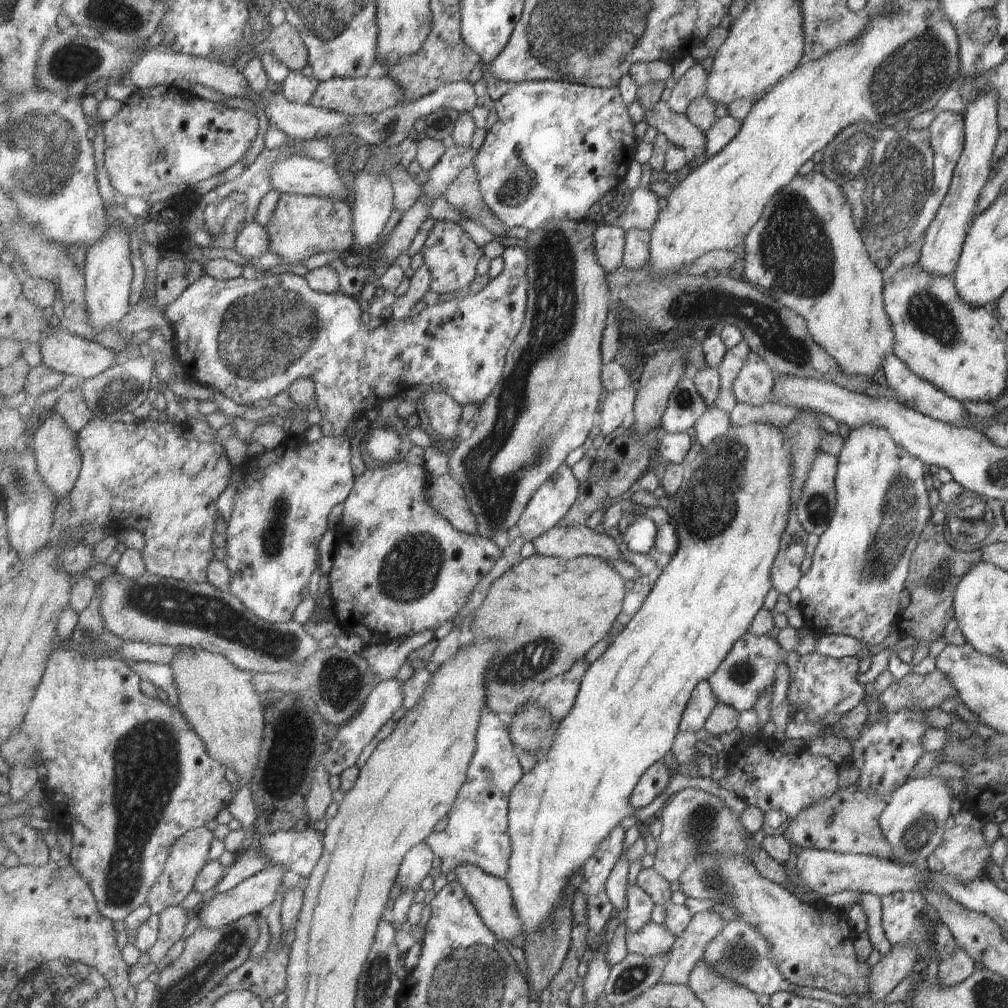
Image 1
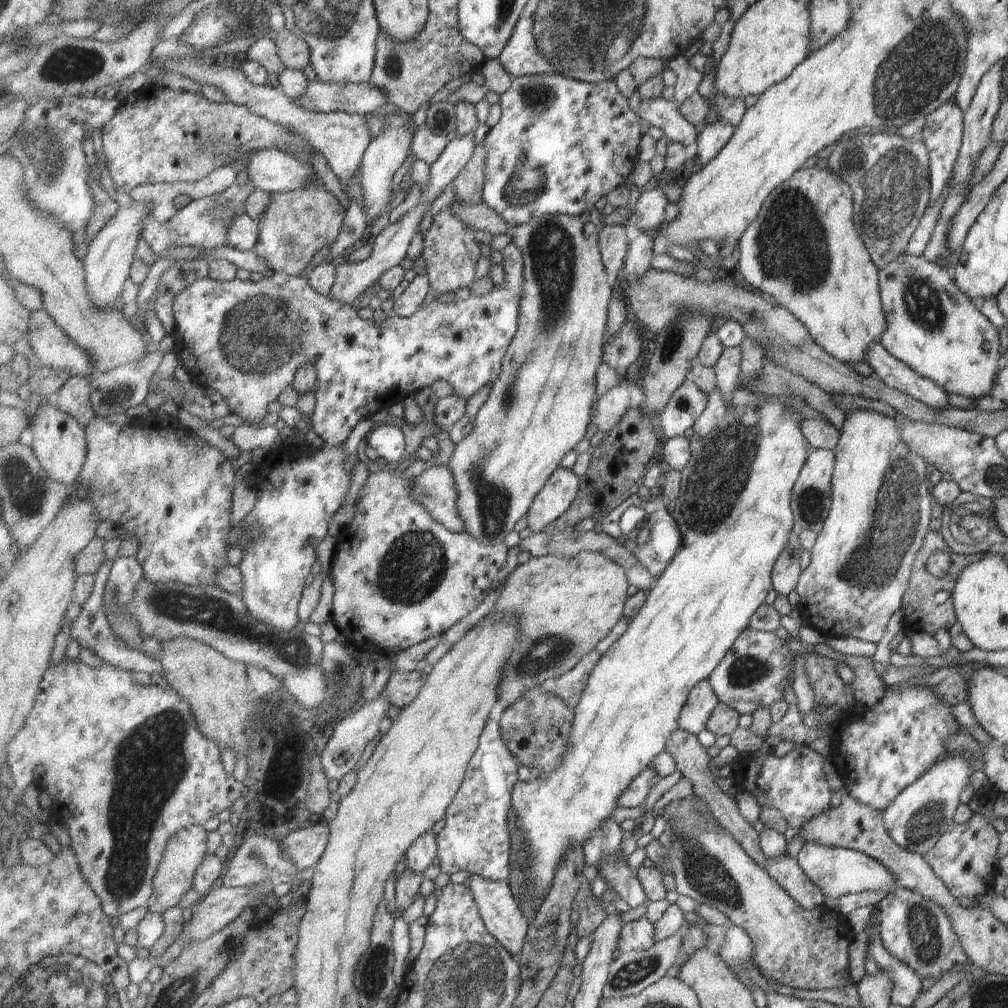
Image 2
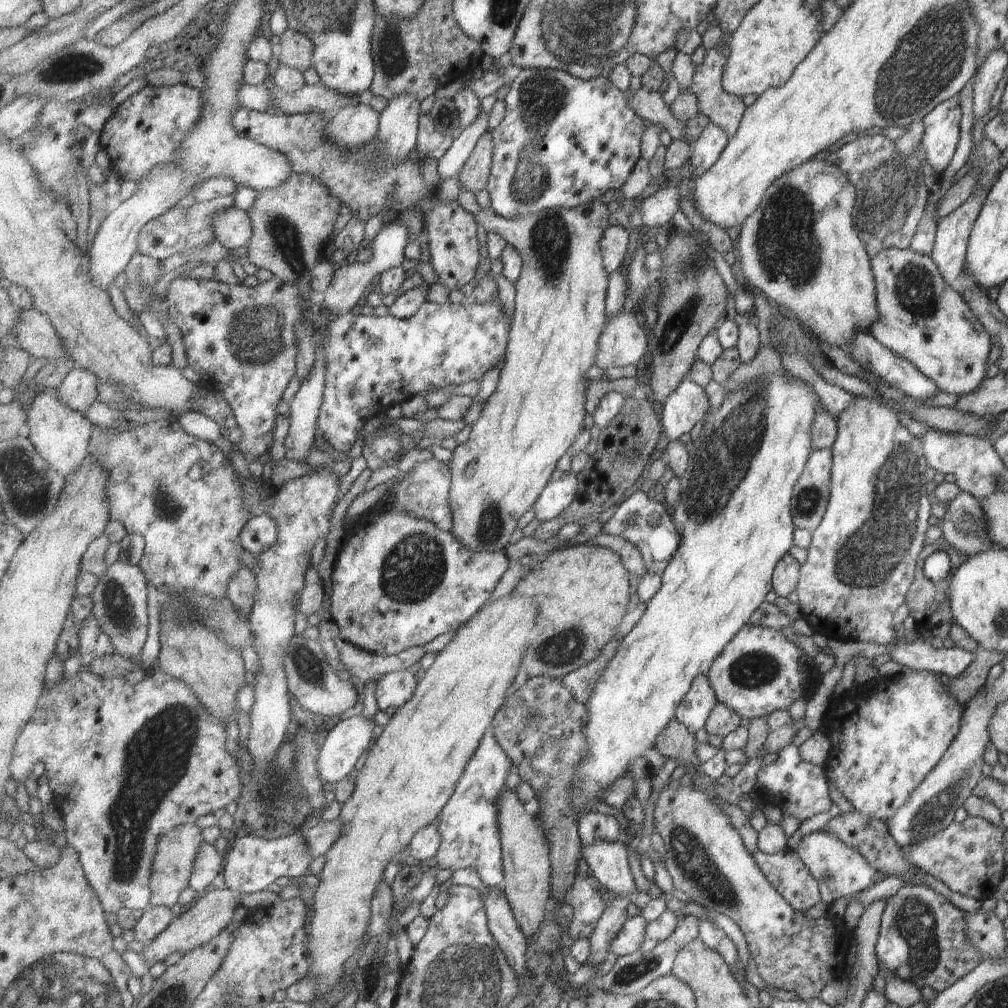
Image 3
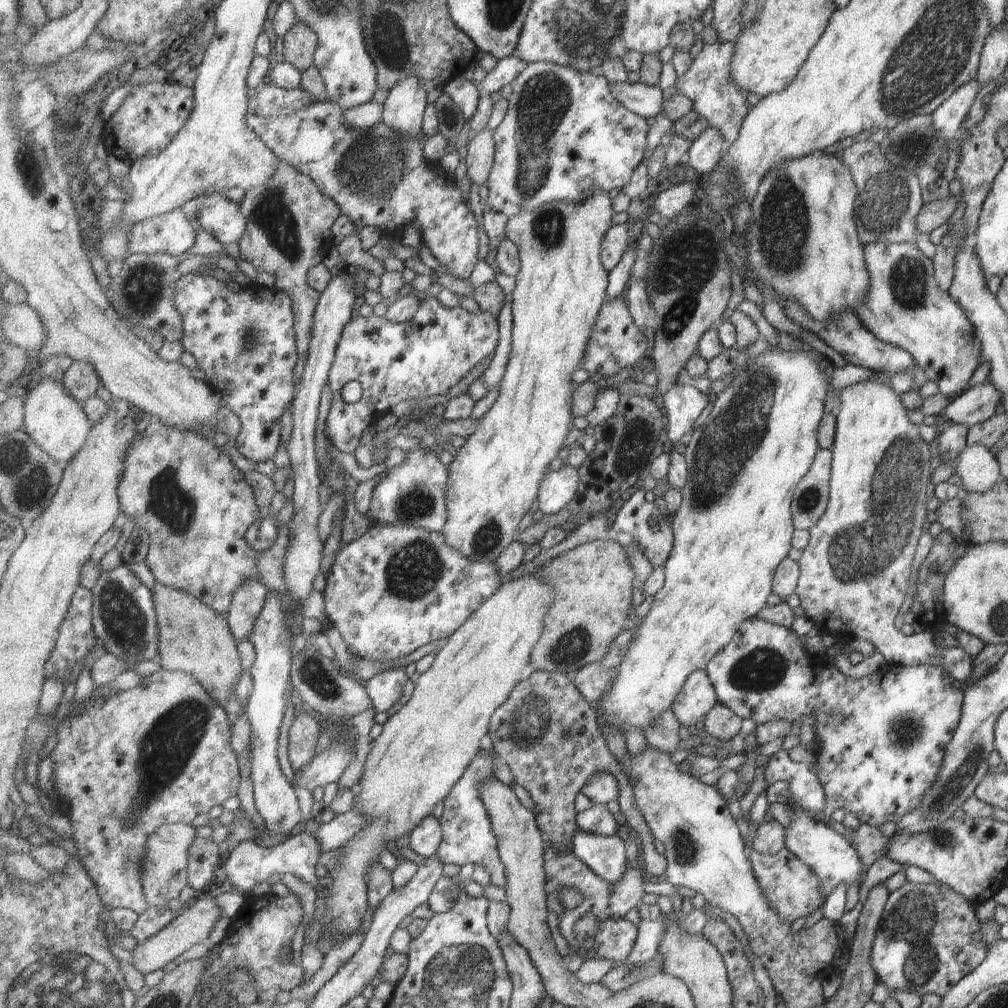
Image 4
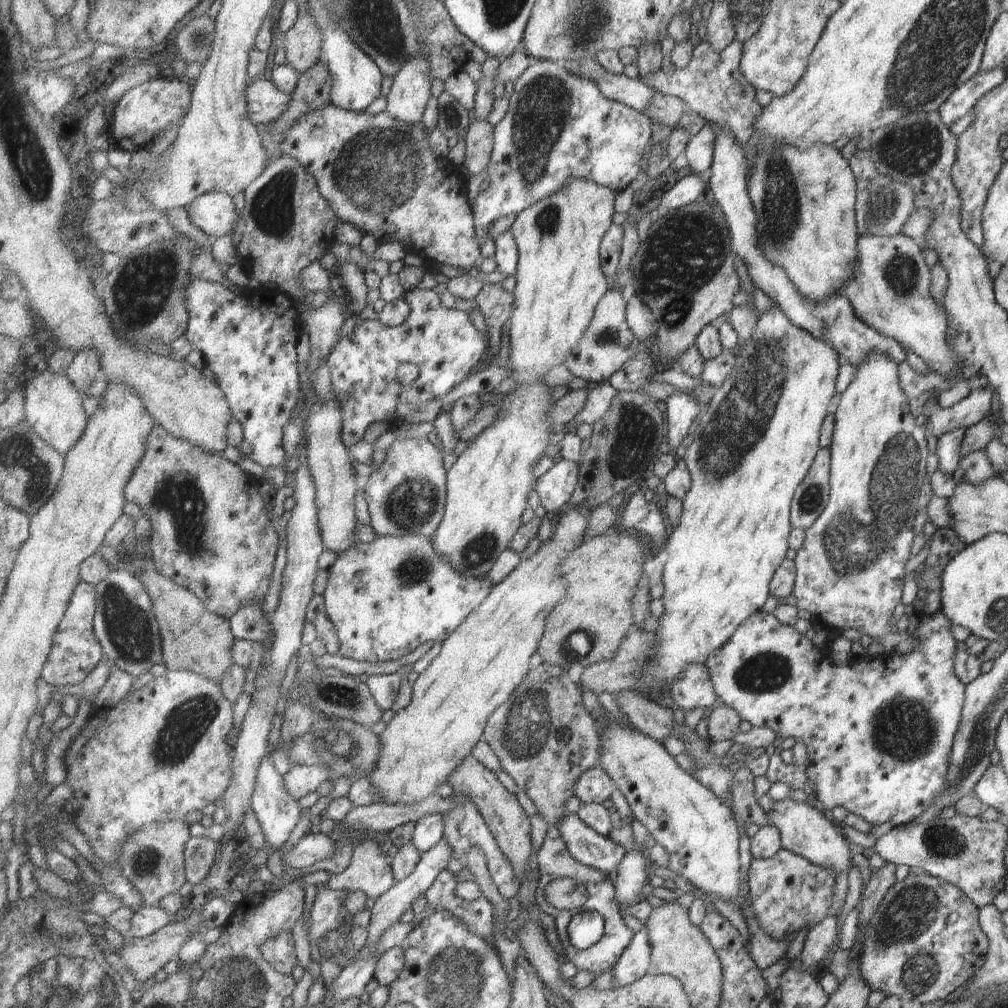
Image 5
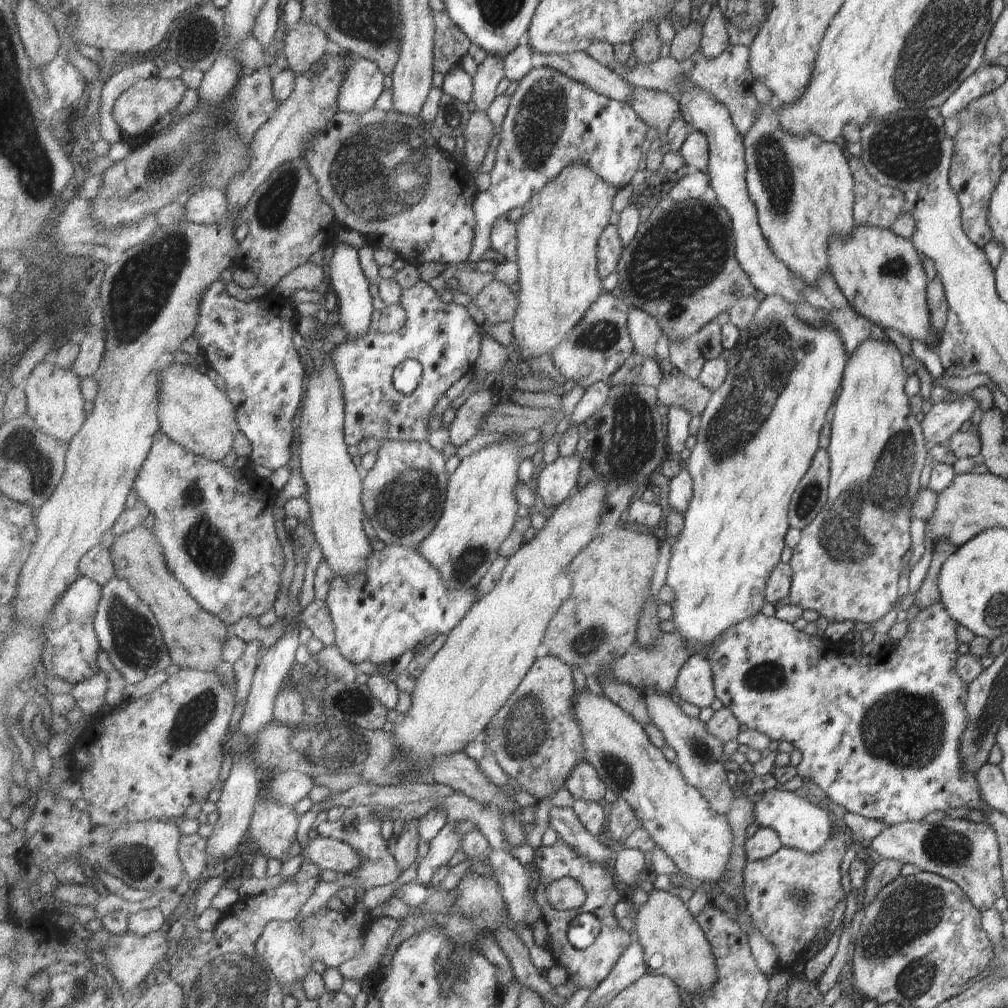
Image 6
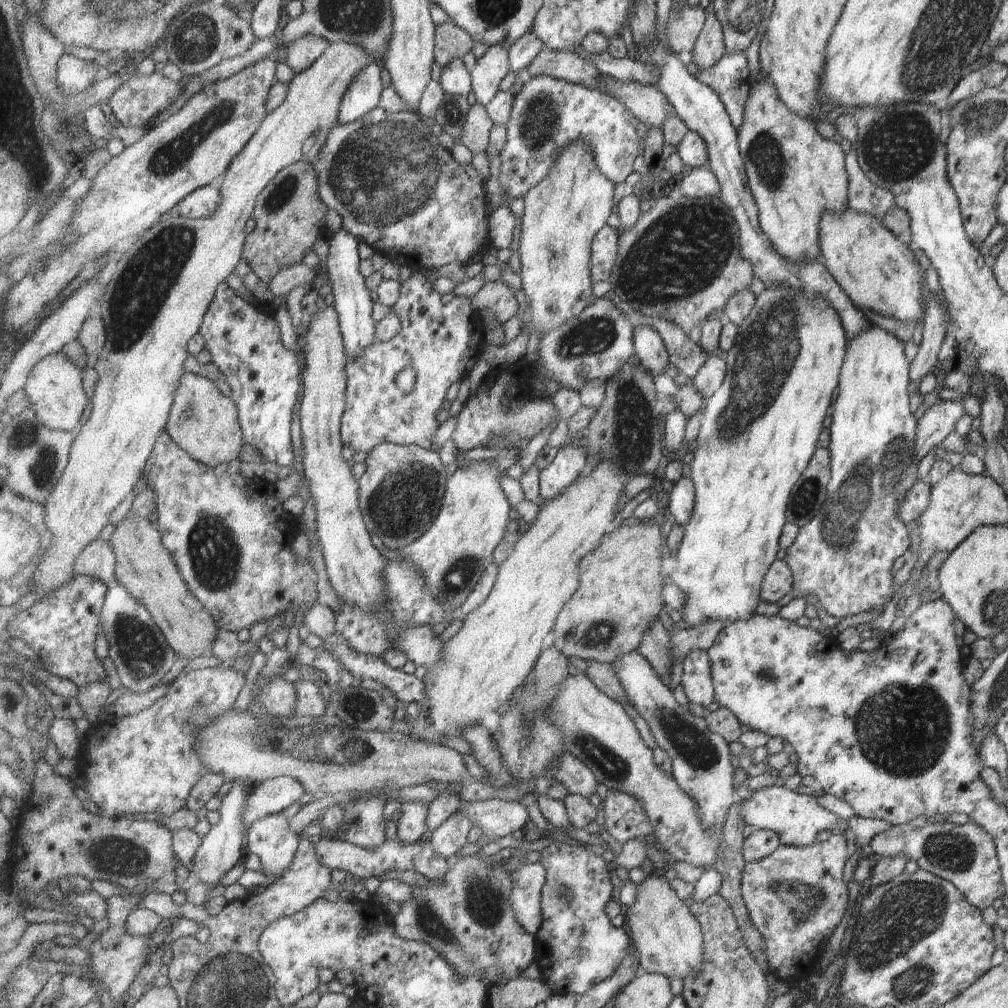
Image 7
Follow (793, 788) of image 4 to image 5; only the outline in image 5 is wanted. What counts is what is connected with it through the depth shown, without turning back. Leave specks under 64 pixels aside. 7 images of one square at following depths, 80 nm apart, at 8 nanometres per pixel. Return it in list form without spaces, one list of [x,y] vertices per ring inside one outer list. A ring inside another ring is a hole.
[[[775,751],[768,757],[768,767],[765,778],[773,784],[774,782],[791,784],[794,789],[799,789],[805,796],[807,796],[808,803],[815,797],[811,796],[813,784],[806,775],[805,769],[801,765],[786,765],[779,759],[778,751]]]

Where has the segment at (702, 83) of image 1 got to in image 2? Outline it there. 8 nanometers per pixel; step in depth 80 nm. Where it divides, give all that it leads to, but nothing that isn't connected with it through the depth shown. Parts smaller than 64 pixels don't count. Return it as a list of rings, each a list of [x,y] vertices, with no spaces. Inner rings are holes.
[[[679,56],[669,60],[668,66],[675,73],[677,80],[674,86],[673,102],[681,108],[691,96],[695,96],[701,86],[704,74],[691,68],[689,59],[686,56]]]

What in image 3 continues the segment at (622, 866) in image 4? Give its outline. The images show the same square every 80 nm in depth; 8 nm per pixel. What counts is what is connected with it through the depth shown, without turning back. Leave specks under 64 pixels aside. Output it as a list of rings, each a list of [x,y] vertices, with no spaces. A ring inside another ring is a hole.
[[[616,840],[583,844],[580,854],[596,879],[603,883],[612,895],[623,895],[635,900],[638,893],[637,884],[631,874],[627,848],[623,842]]]

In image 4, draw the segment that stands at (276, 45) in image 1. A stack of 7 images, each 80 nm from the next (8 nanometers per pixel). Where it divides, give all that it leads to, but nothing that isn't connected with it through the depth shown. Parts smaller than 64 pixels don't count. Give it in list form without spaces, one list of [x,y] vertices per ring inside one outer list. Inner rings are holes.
[[[299,21],[282,39],[285,46],[284,62],[293,64],[301,72],[314,65],[314,56],[319,43],[313,29]]]

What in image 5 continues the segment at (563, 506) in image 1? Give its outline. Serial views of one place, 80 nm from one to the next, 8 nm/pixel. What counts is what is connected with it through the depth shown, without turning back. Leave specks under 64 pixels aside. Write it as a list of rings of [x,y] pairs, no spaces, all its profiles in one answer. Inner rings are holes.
[[[562,459],[537,479],[535,490],[547,512],[554,513],[565,504],[571,505],[579,477],[578,464]]]

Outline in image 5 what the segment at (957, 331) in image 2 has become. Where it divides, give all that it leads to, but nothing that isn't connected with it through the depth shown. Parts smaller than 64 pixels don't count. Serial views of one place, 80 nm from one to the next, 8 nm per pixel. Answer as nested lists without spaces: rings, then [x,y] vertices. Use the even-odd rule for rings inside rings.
[[[899,233],[890,237],[884,237],[883,235],[859,235],[856,238],[856,257],[854,269],[852,270],[852,277],[842,284],[841,294],[849,301],[851,308],[853,309],[854,315],[858,317],[859,320],[862,320],[867,326],[870,326],[873,330],[876,330],[878,333],[884,334],[893,340],[896,340],[899,344],[904,344],[914,352],[926,366],[933,373],[942,374],[947,378],[952,378],[955,380],[954,376],[958,371],[958,364],[960,361],[954,356],[954,353],[950,352],[950,348],[946,345],[946,310],[942,308],[941,305],[936,305],[935,301],[931,300],[929,292],[929,281],[930,281],[930,270],[927,268],[925,261],[923,260],[922,248],[917,241],[912,241],[909,237]]]

